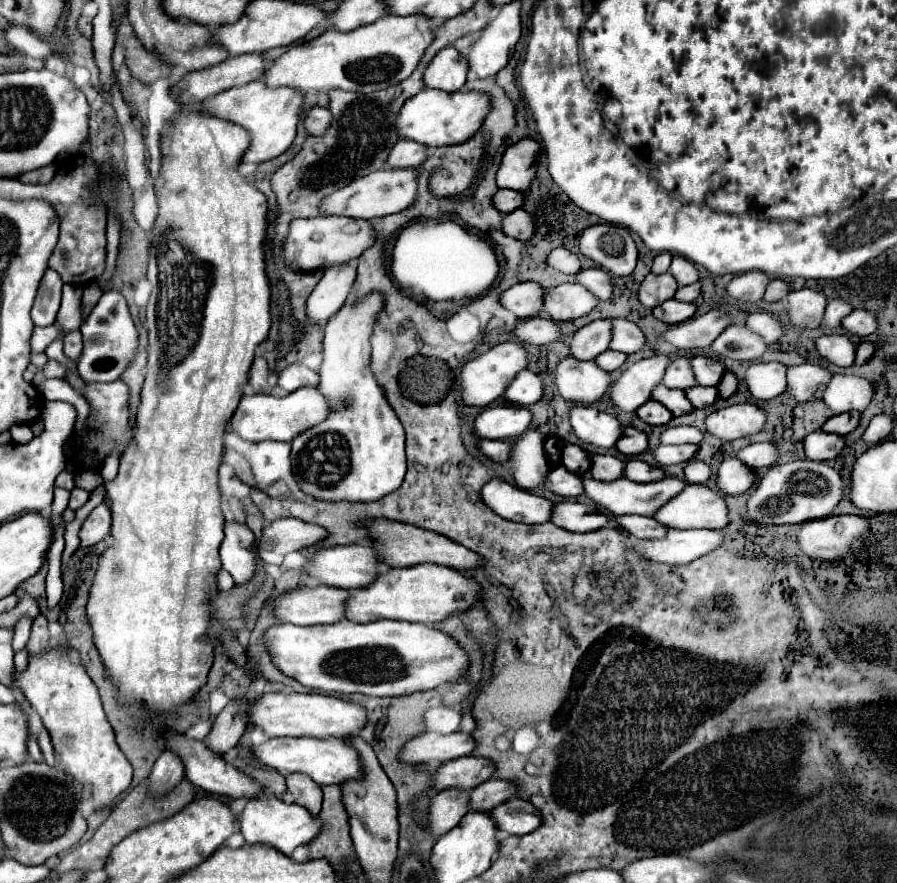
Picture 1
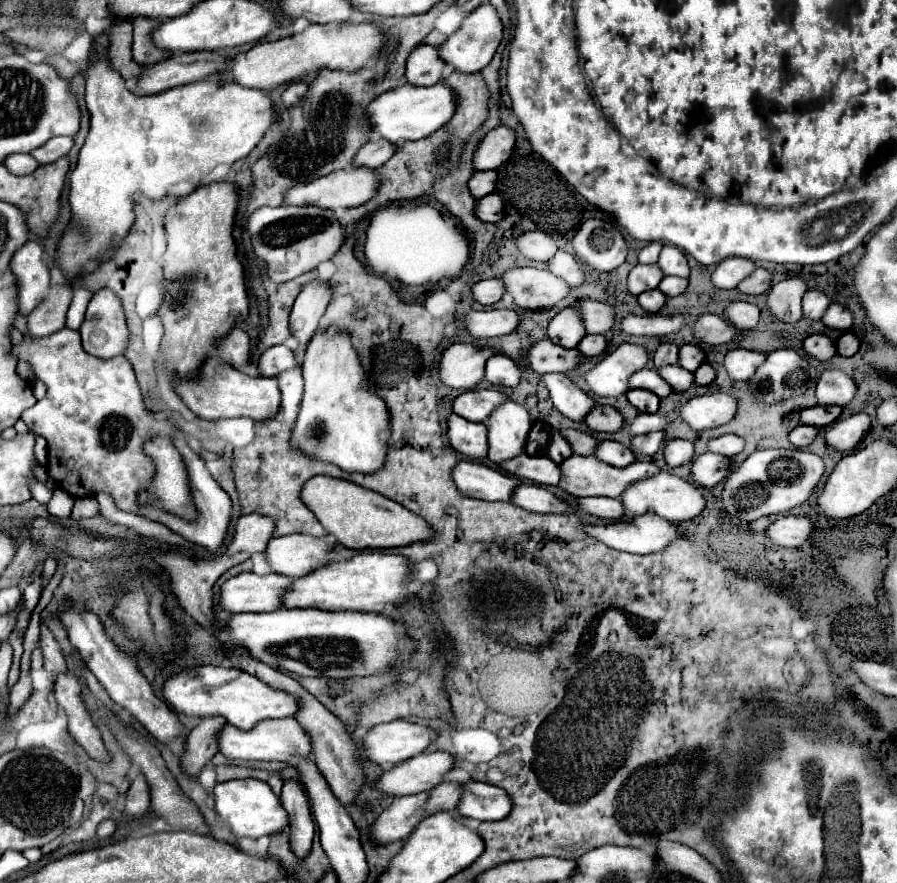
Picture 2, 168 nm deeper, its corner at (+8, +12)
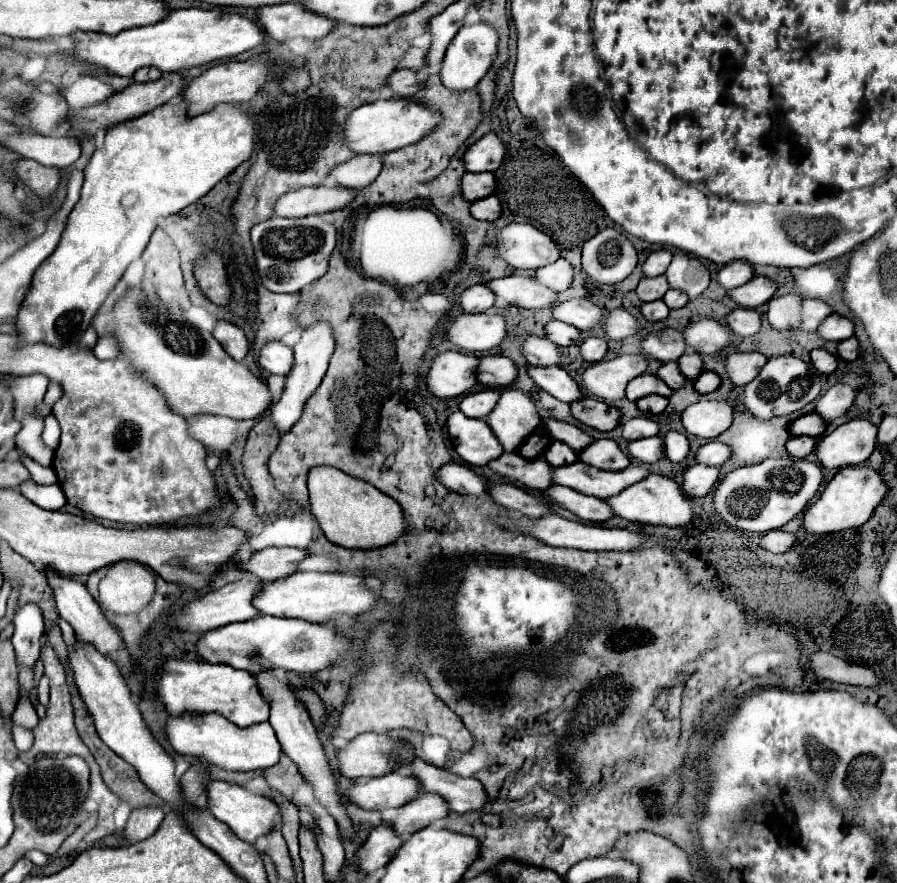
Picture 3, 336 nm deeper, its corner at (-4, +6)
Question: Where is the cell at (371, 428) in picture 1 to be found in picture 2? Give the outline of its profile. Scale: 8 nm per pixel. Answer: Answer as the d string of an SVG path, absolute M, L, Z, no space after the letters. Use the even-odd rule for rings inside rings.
M320 327L312 341L308 343L306 357L302 361L302 375L304 375L304 395L298 411L298 419L292 429L290 447L300 451L306 457L312 457L316 461L326 461L336 467L340 467L346 473L362 473L372 475L380 471L388 457L388 437L390 435L390 413L384 405L384 399L370 391L366 379L366 373L362 369L360 357L356 349L352 347L350 335L346 331L336 331L332 337L326 333L326 327Z

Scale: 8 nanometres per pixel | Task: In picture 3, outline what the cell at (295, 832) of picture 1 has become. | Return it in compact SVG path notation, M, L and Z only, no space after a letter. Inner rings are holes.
M210 779L206 783L206 791L208 791L208 801L210 801L210 813L218 821L226 823L238 839L242 839L246 843L254 843L260 835L266 835L274 829L272 819L274 819L274 815L278 815L278 807L274 801L260 797L260 795L254 795L236 783L214 781L214 779Z

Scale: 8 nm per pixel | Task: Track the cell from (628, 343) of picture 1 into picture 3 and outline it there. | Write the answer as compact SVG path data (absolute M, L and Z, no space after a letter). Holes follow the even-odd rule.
M568 299L552 307L552 317L584 331L600 323L602 311L588 299Z

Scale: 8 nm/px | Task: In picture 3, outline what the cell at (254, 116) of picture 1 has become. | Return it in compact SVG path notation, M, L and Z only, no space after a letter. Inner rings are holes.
M172 99L156 111L132 119L132 123L120 123L120 127L110 127L106 131L104 145L94 151L90 165L84 169L86 179L80 201L68 217L62 239L52 257L48 257L34 273L30 291L14 317L20 347L30 343L66 347L72 341L80 341L102 301L122 279L126 267L146 249L146 243L156 229L156 221L198 201L252 155L252 119L246 115L244 107L216 105L212 111L192 119L186 117L186 107L184 99Z

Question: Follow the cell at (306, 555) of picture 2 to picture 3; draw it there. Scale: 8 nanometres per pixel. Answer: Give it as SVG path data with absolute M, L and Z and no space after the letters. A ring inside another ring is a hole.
M268 547L262 551L254 551L248 561L240 561L236 565L256 575L260 581L272 581L280 579L282 575L292 575L304 555L306 551L296 547Z

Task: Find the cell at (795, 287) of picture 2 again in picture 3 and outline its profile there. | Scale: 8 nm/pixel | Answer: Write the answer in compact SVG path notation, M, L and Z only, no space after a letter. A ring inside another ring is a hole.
M784 295L784 297L770 299L766 317L772 329L778 329L778 331L798 329L800 327L800 303L802 299L798 295Z

